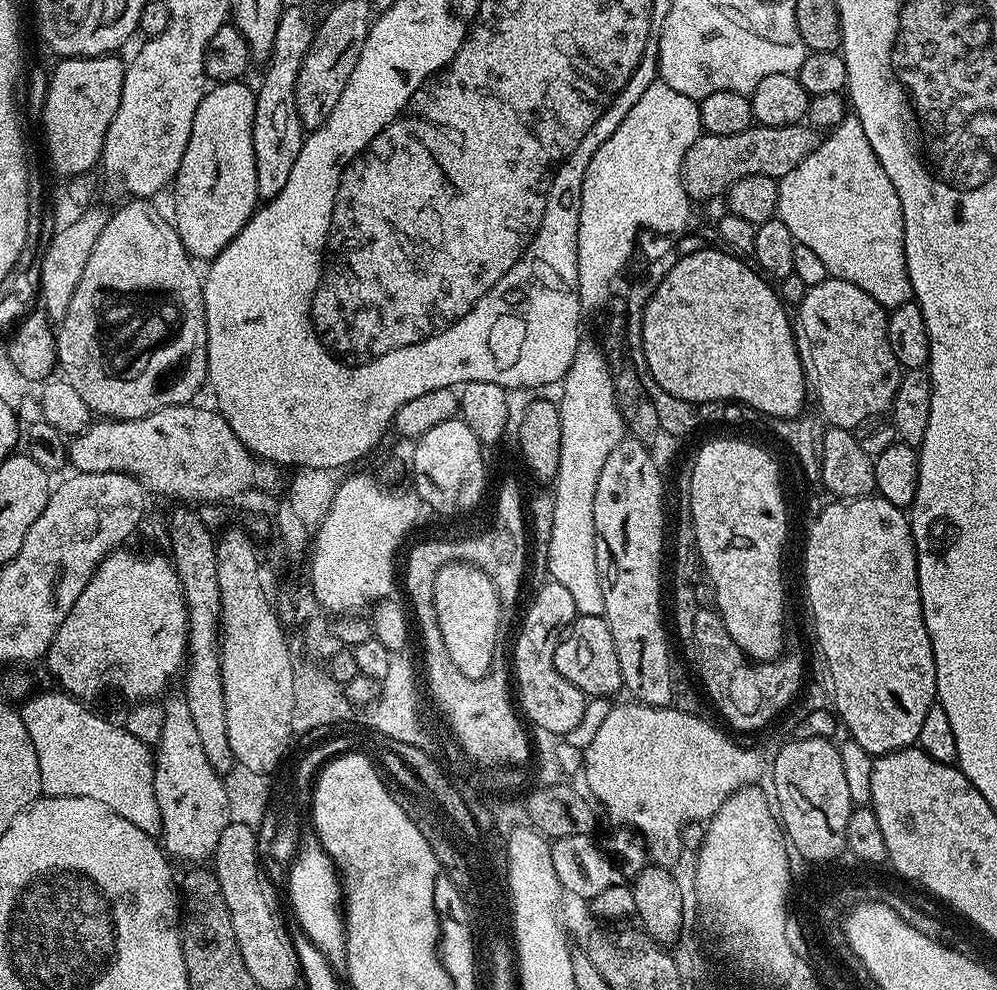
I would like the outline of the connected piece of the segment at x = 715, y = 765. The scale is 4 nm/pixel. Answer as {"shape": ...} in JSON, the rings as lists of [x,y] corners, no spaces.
{"shape":[[[639,702],[627,703],[611,705],[602,726],[584,749],[582,777],[588,783],[590,796],[592,791],[591,799],[608,811],[610,819],[639,831],[647,840],[649,857],[657,865],[672,866],[676,855],[682,852],[680,831],[684,825],[711,820],[730,794],[755,785],[760,776],[760,756],[748,748],[739,748],[726,733],[707,724],[703,715],[691,716],[671,706],[655,708]]]}

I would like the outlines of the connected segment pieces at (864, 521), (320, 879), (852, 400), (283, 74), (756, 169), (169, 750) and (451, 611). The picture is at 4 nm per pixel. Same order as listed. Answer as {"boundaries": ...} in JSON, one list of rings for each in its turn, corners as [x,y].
{"boundaries":[[[[873,494],[853,500],[833,499],[825,503],[821,513],[808,525],[804,588],[808,591],[812,624],[820,643],[818,652],[826,658],[834,686],[839,723],[848,727],[847,735],[873,758],[899,748],[911,748],[920,739],[926,710],[937,703],[934,650],[922,614],[911,519],[905,509]]],[[[315,831],[301,835],[298,847],[291,861],[292,869],[288,872],[288,896],[292,899],[294,919],[304,928],[304,933],[318,946],[318,950],[329,961],[343,957],[348,950],[348,933],[346,931],[346,916],[342,911],[342,881],[338,869],[332,863],[332,857],[320,844],[320,838]]],[[[829,278],[818,286],[809,288],[806,298],[802,298],[798,305],[798,312],[798,332],[802,337],[803,347],[806,352],[808,347],[807,355],[818,369],[818,406],[823,419],[831,427],[855,430],[858,422],[887,413],[898,390],[902,369],[894,358],[894,350],[890,350],[890,338],[886,338],[888,312],[885,308],[874,302],[874,298],[866,294],[866,290],[858,290],[858,286],[845,280]]],[[[285,7],[278,22],[278,34],[274,34],[272,55],[266,61],[268,69],[264,72],[264,81],[255,89],[256,109],[254,110],[254,166],[258,178],[258,197],[261,201],[273,200],[286,187],[290,179],[290,170],[294,170],[294,161],[304,145],[306,129],[298,118],[296,105],[296,83],[302,62],[312,45],[314,20],[308,17],[304,8]]],[[[804,122],[786,126],[762,124],[742,130],[742,134],[718,134],[717,136],[702,134],[694,142],[694,146],[686,150],[686,158],[682,162],[684,189],[689,201],[697,202],[696,200],[712,200],[715,196],[723,197],[728,188],[734,186],[734,182],[738,182],[738,178],[750,178],[754,174],[777,178],[785,176],[790,174],[790,170],[794,170],[794,166],[798,166],[798,162],[803,162],[805,158],[810,158],[810,154],[814,154],[821,139],[821,133]]],[[[183,694],[169,695],[163,701],[163,726],[159,742],[155,745],[153,764],[154,770],[154,796],[157,799],[159,816],[162,818],[161,828],[162,847],[173,861],[189,860],[192,866],[213,855],[218,846],[218,838],[222,830],[231,821],[230,805],[227,802],[227,786],[225,777],[210,766],[210,758],[202,751],[202,741],[198,735],[198,729],[194,727],[194,718],[190,715],[190,706],[186,706],[186,698]]],[[[444,564],[434,578],[433,604],[451,661],[468,679],[482,678],[494,667],[496,639],[500,636],[502,605],[494,582],[472,564]]]]}

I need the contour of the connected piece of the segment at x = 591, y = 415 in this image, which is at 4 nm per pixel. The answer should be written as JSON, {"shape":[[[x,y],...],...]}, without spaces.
{"shape":[[[581,342],[574,354],[574,362],[570,362],[570,370],[563,378],[564,397],[558,400],[561,416],[561,458],[558,462],[557,474],[550,491],[554,498],[554,526],[551,527],[549,544],[549,562],[547,575],[562,586],[574,598],[574,606],[579,615],[604,614],[602,602],[602,582],[598,574],[596,561],[596,531],[594,530],[594,490],[598,490],[598,474],[602,474],[602,466],[606,466],[606,458],[610,458],[610,450],[618,446],[626,438],[624,419],[616,401],[616,391],[612,381],[612,370],[608,367],[608,357],[599,347],[588,342]]]}

